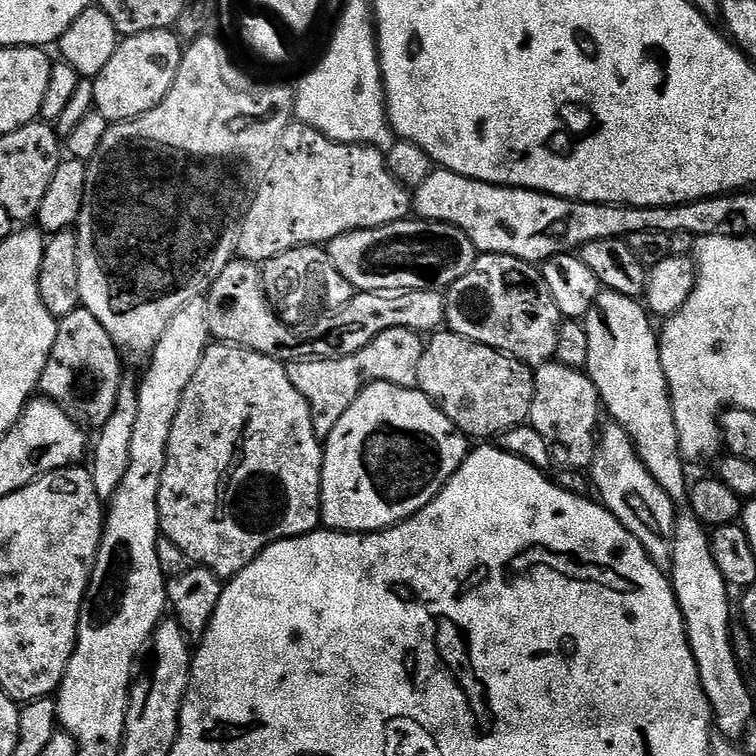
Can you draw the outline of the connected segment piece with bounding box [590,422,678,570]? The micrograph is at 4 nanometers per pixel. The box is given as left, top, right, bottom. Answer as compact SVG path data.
M615 422L606 424L603 425L602 431L599 433L596 452L592 456L591 483L594 485L595 491L596 488L600 491L599 499L604 507L609 508L616 515L620 525L626 530L630 530L630 534L634 534L634 538L638 538L638 542L642 542L648 557L659 568L671 569L672 535L678 515L677 505L672 503L666 490L662 490L662 486L658 486L658 482L654 482L650 470L646 470L642 458L638 458L636 443L626 434L626 430L622 430L622 426L618 426Z

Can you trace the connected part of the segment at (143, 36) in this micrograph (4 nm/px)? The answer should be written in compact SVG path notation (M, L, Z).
M167 28L146 30L133 36L123 37L114 50L114 58L102 66L102 70L92 80L94 86L94 108L109 122L122 120L137 120L142 114L154 110L166 98L170 86L174 86L174 78L178 74L180 57L182 55L182 41L175 31Z

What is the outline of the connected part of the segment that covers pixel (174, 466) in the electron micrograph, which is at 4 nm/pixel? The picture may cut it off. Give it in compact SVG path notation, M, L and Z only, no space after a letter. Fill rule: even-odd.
M223 342L209 343L204 351L202 362L198 362L198 371L190 378L190 386L182 394L182 406L178 406L178 414L174 418L174 426L170 426L169 442L166 446L166 462L160 479L158 490L158 514L160 515L160 531L170 538L182 554L186 554L193 565L209 568L216 576L231 578L237 576L250 562L269 548L274 542L288 540L291 536L304 536L308 532L317 531L321 527L320 519L320 479L324 465L324 449L322 442L314 434L312 411L298 394L294 382L290 382L287 367L277 357L252 352L235 344Z

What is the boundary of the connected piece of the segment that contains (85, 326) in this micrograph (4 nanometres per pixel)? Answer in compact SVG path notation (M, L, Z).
M82 306L58 323L58 338L54 338L54 350L50 350L50 362L40 379L39 391L55 404L60 404L81 424L100 429L114 414L118 402L121 349L106 334L102 322Z

